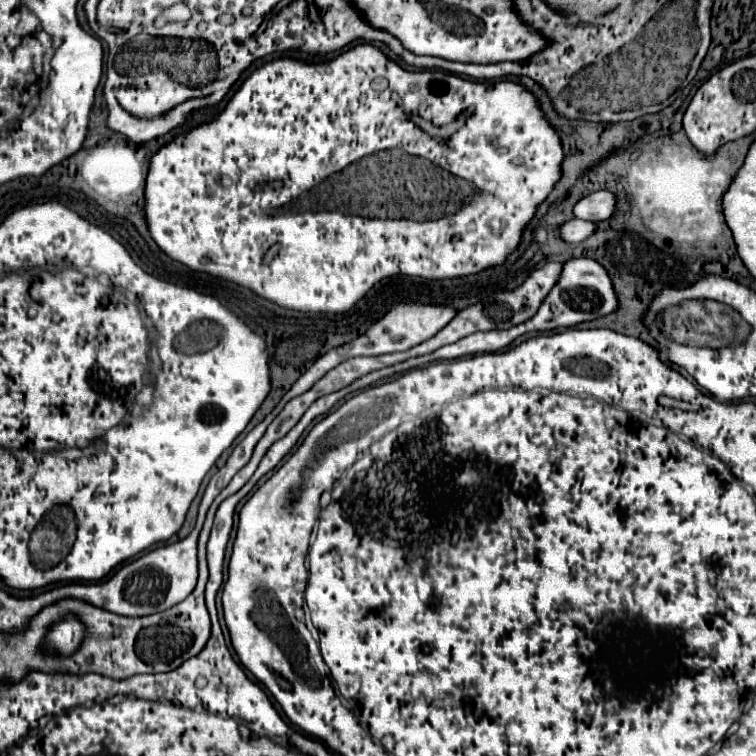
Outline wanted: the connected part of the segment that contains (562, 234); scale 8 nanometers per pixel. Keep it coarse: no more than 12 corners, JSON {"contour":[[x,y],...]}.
{"contour":[[564,221],[556,233],[562,241],[580,243],[592,233],[590,221]]}

